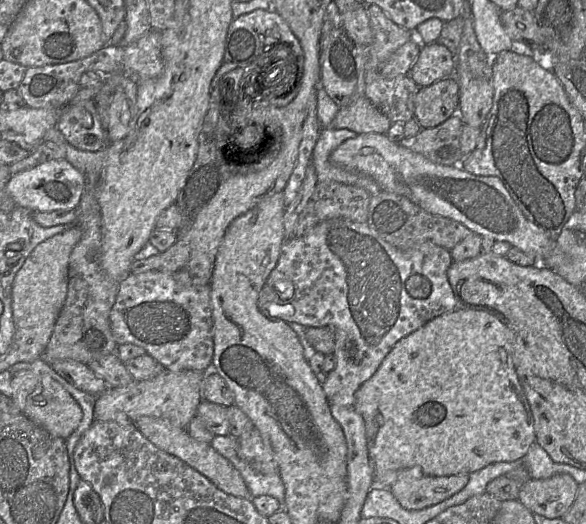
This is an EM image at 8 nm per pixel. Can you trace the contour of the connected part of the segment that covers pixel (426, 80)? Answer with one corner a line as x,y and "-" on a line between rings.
439,42
422,44
409,76
419,86
431,85
446,77
454,76
456,54

